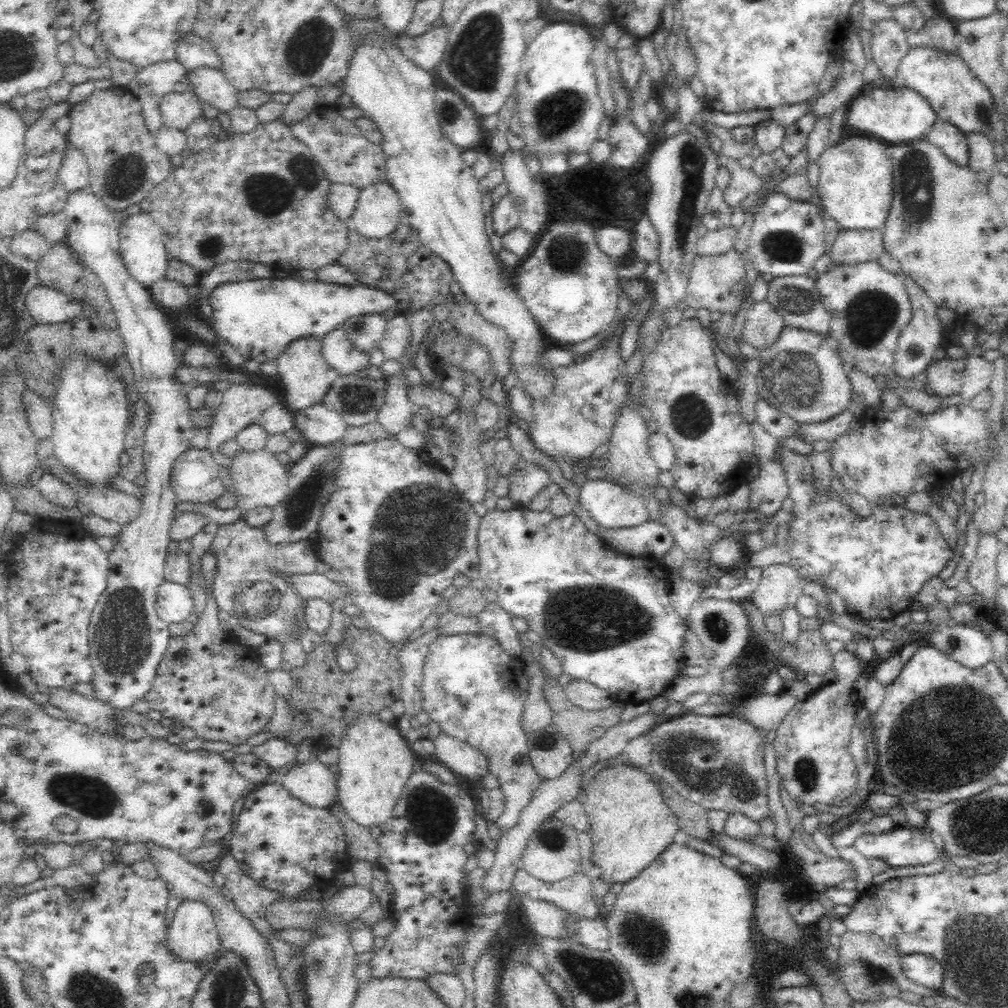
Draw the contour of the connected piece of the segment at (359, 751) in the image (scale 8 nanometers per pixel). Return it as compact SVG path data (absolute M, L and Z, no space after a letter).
M374 714L356 718L346 729L337 749L340 767L337 774L337 803L358 826L367 830L384 826L388 819L394 818L394 808L410 776L417 770L420 757L393 721L380 722Z

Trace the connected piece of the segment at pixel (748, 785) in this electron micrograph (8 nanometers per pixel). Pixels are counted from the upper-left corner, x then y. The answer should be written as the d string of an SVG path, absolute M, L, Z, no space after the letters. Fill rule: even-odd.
M685 712L677 717L668 718L658 723L649 734L649 738L653 742L655 749L651 752L651 762L649 770L651 774L655 775L660 779L660 783L668 784L671 788L674 788L685 800L694 802L702 806L706 811L710 812L713 810L724 811L727 815L730 814L744 814L750 820L760 824L762 819L772 819L774 821L774 815L769 808L769 797L768 797L768 781L765 770L764 762L764 740L758 735L756 727L751 725L747 720L736 719L730 715L720 716L700 716L698 714L690 714Z

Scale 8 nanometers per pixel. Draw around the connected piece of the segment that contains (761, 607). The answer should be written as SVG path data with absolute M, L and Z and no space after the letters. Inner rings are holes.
M774 564L762 568L761 579L749 600L765 618L781 616L786 607L795 607L798 597L803 594L800 574L791 565Z

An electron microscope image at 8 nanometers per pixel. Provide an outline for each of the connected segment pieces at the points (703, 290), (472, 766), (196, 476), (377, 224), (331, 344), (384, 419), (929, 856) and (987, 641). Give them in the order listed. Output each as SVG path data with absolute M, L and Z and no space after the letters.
M736 249L726 251L718 256L698 256L688 277L688 296L686 296L683 306L690 306L697 311L706 308L710 311L719 311L722 314L735 314L740 309L742 299L746 296L746 290L749 290L745 281L746 270L743 258L743 254Z
M440 734L432 740L435 747L435 758L454 773L480 779L487 776L490 767L486 755L476 750L470 744L458 740L453 736Z
M190 447L175 459L170 485L180 502L208 504L224 494L220 465L207 447Z
M377 182L359 189L358 204L350 223L362 237L383 239L397 229L400 211L396 189L388 182Z
M344 324L321 339L326 363L341 375L364 374L369 366L369 355L355 348L348 338Z
M404 375L388 377L389 385L386 389L385 401L378 411L377 420L387 433L388 437L396 438L404 428L410 425L410 418L413 415L414 406L409 401L406 382L409 382Z
M909 826L860 836L853 846L868 860L880 858L892 868L930 864L939 853L926 831Z
M965 624L941 627L930 632L928 643L962 666L972 669L988 664L993 657L991 637L980 628Z

